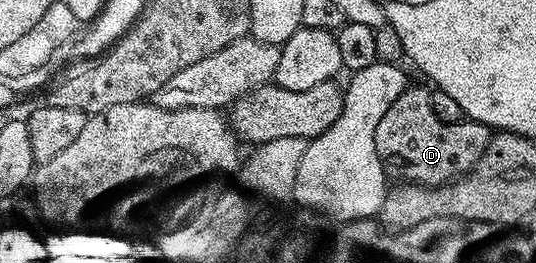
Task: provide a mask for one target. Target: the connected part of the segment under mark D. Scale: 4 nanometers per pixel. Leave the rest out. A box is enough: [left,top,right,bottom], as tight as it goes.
[374,85,493,187]

